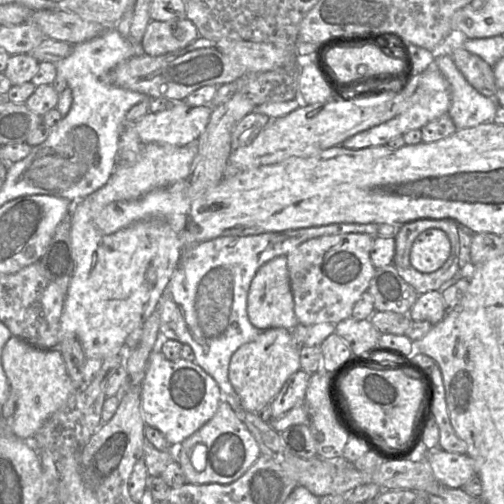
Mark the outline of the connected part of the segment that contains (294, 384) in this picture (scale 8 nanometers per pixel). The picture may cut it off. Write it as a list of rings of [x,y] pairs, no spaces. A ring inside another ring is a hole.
[[[299,369],[283,385],[271,401],[272,418],[279,418],[296,405],[304,403],[305,393],[311,374]]]

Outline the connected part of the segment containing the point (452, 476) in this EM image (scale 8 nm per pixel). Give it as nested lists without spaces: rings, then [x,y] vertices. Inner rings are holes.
[[[439,447],[426,451],[424,458],[434,477],[445,487],[461,488],[477,475],[474,462],[467,454],[450,453]]]

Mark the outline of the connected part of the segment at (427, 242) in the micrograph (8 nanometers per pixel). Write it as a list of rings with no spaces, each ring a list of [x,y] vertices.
[[[430,228],[421,232],[414,240],[409,260],[411,266],[421,273],[432,273],[440,269],[450,256],[451,244],[445,232]]]

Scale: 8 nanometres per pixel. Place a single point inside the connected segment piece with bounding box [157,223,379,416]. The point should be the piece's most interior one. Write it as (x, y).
(204, 305)

